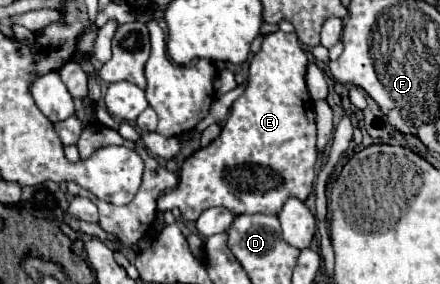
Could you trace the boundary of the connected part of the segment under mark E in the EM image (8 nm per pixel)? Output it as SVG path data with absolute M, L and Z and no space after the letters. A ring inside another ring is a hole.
M281 30L267 34L263 38L261 50L251 60L249 84L245 92L233 102L221 134L209 146L199 148L183 162L179 184L159 198L159 210L165 212L179 208L185 220L197 220L203 210L213 206L229 208L235 216L257 212L277 214L287 198L297 196L299 200L305 200L313 186L317 162L315 112L313 100L305 86L305 68L307 56L299 46L297 34L285 34Z

